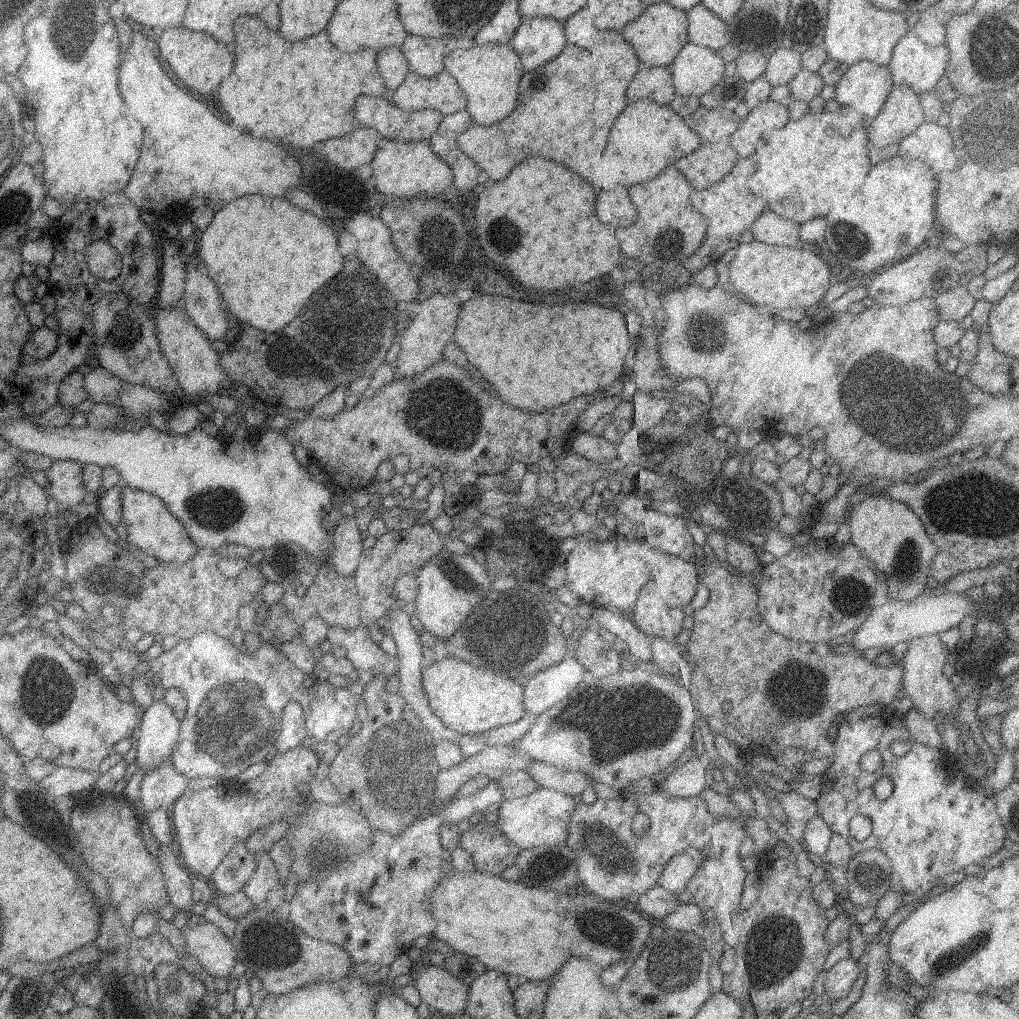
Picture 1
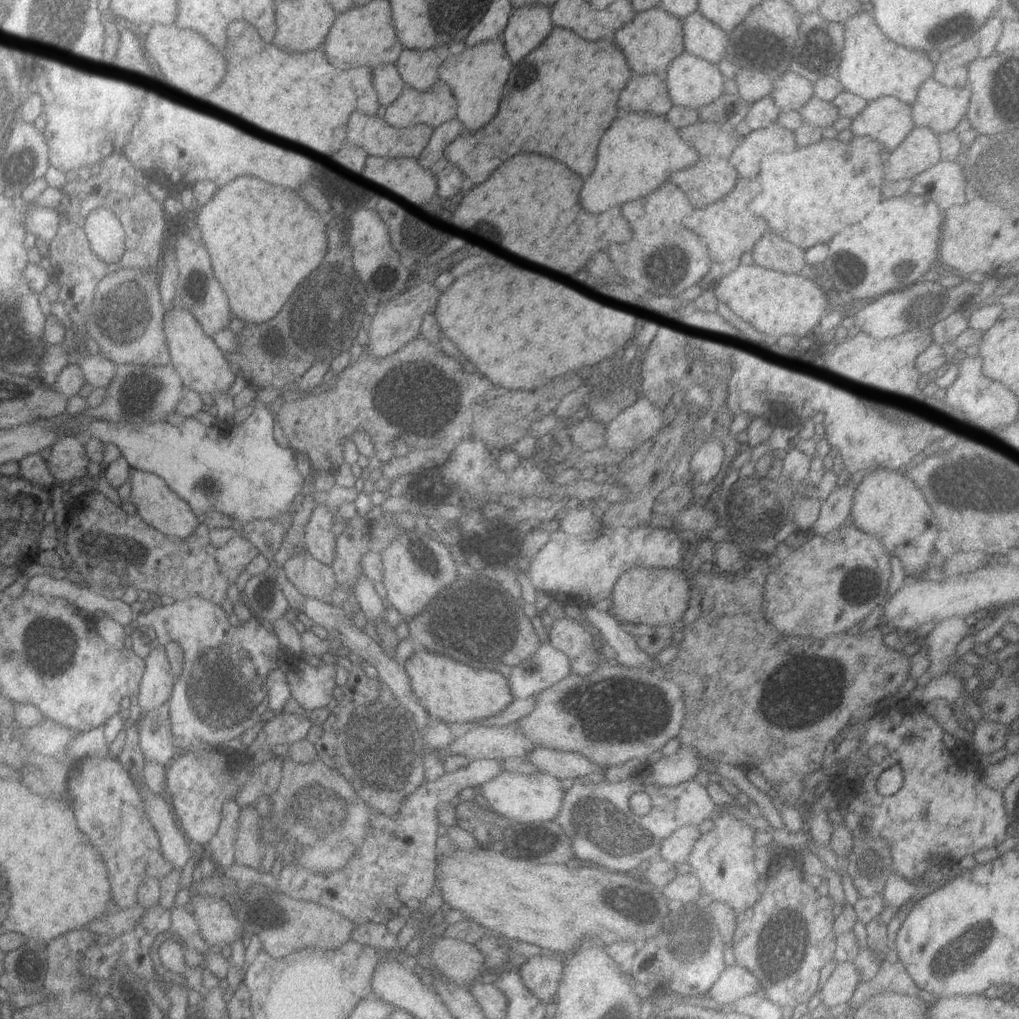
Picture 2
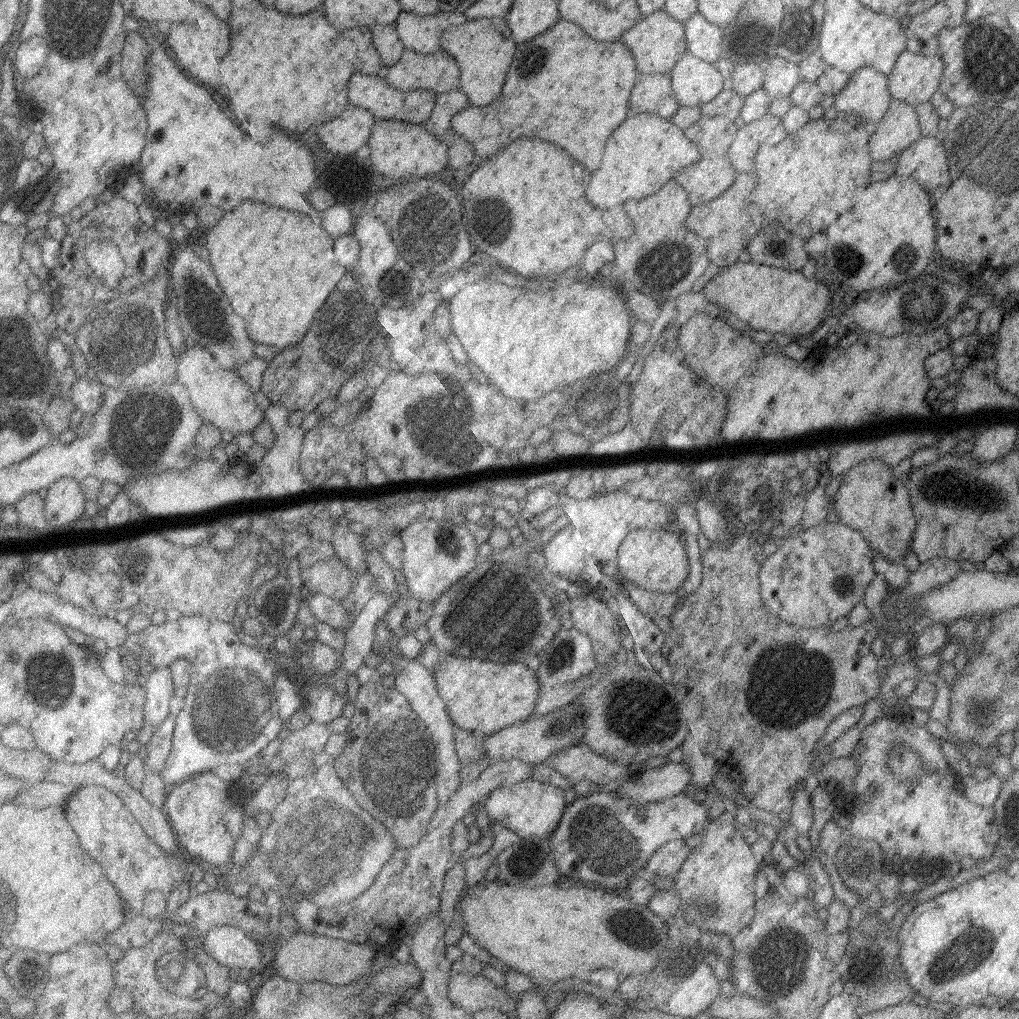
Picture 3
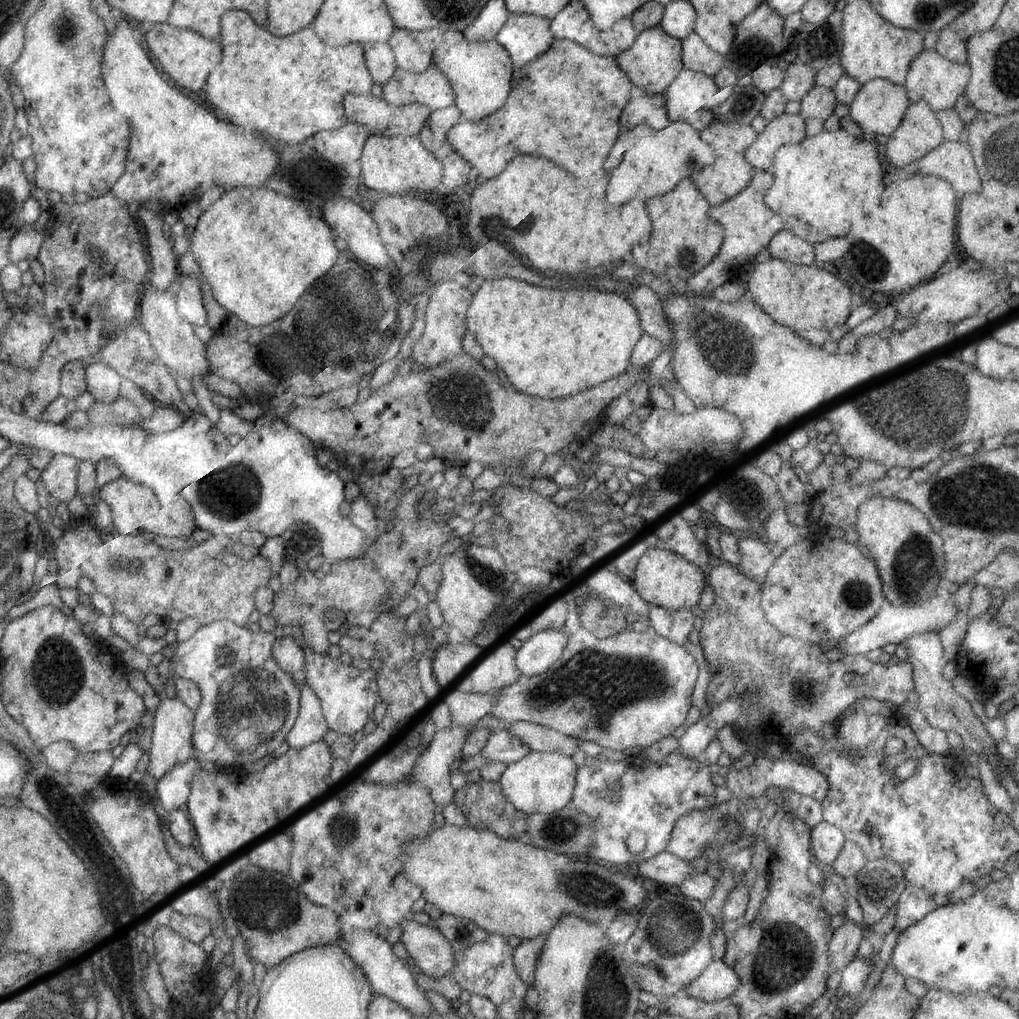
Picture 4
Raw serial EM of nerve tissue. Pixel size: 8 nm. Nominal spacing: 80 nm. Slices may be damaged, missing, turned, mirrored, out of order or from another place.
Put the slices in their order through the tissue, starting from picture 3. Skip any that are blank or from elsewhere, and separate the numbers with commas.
3, 2, 1, 4

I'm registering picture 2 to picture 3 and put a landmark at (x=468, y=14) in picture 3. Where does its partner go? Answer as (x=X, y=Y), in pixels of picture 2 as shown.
(x=467, y=40)

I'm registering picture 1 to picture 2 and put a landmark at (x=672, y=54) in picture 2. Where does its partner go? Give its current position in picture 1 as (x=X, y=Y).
(x=679, y=46)

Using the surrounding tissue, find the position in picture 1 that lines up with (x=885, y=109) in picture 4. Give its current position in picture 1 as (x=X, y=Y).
(x=867, y=92)

